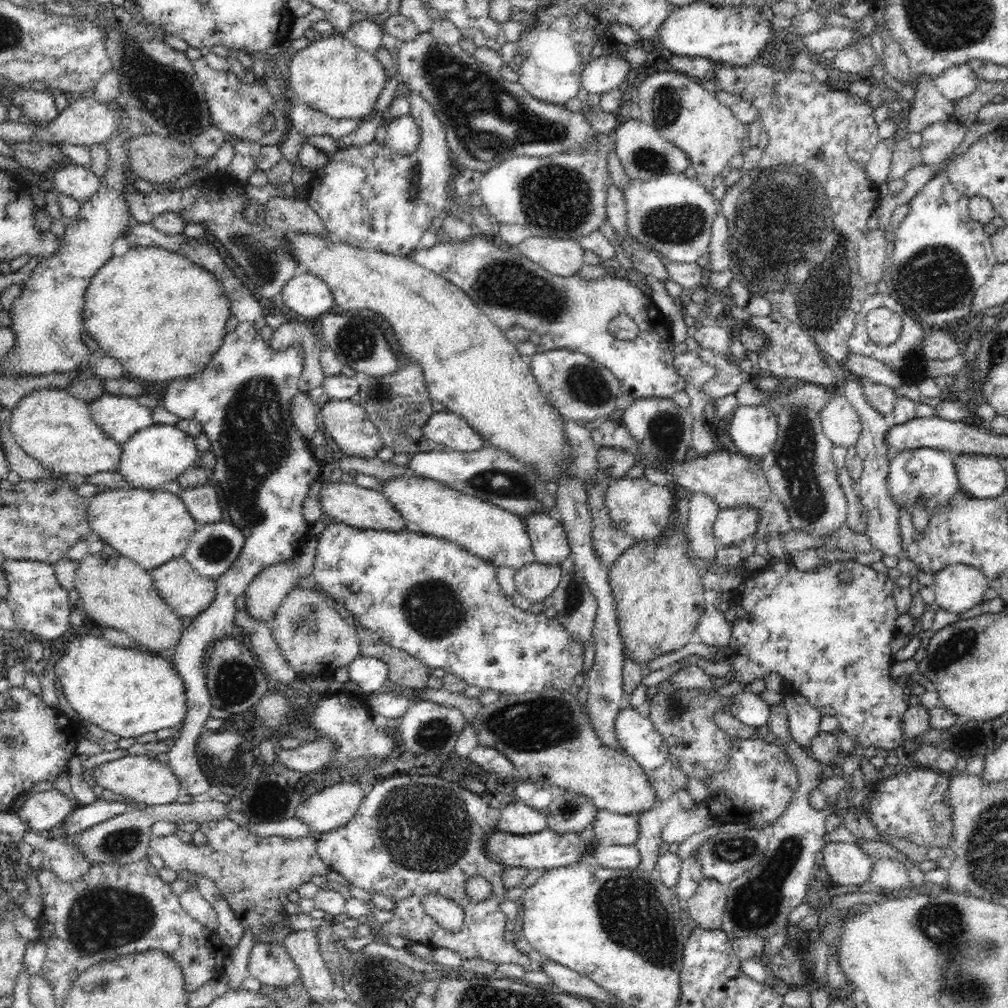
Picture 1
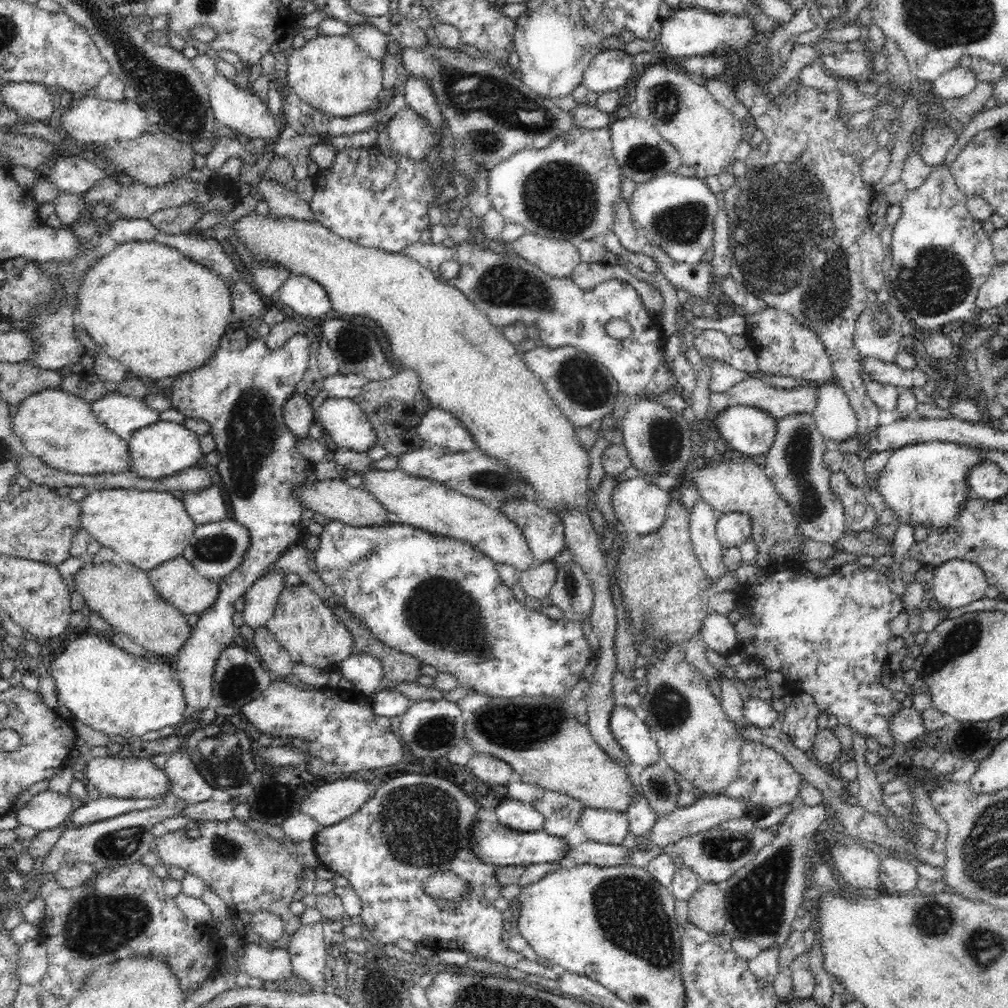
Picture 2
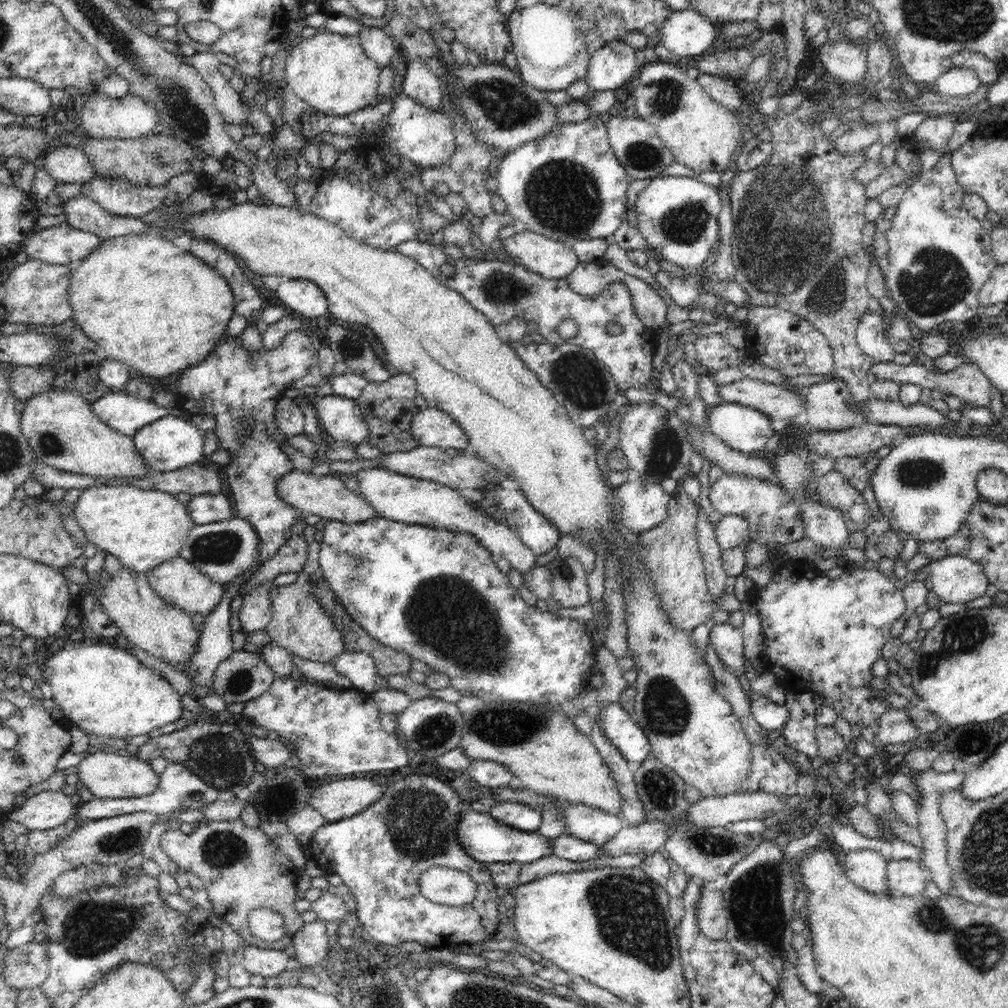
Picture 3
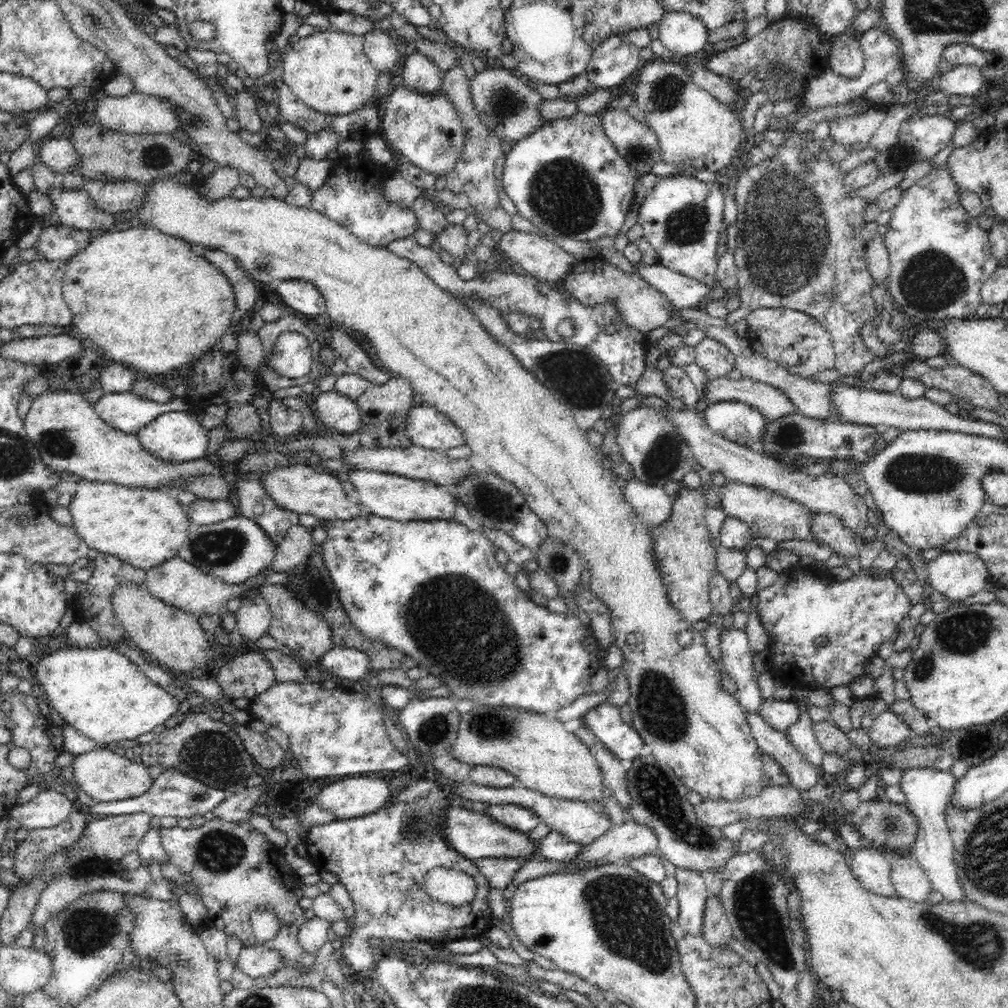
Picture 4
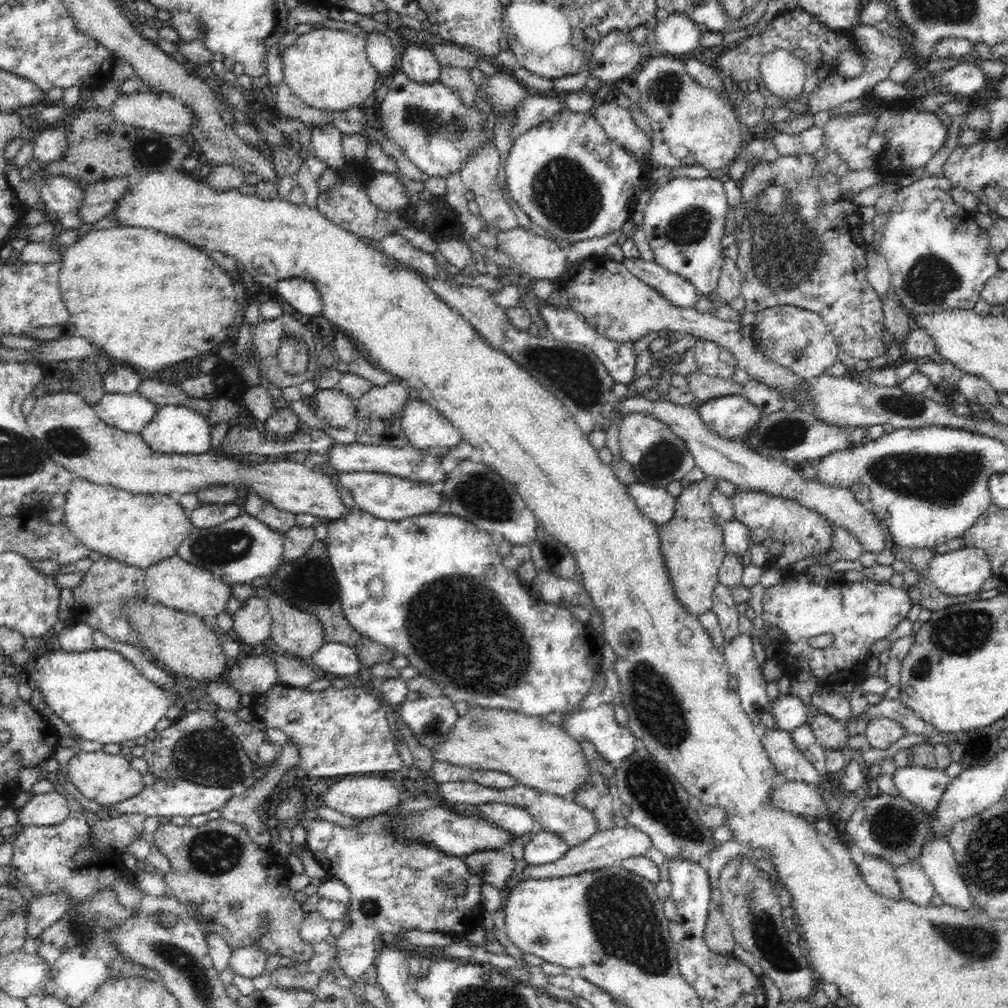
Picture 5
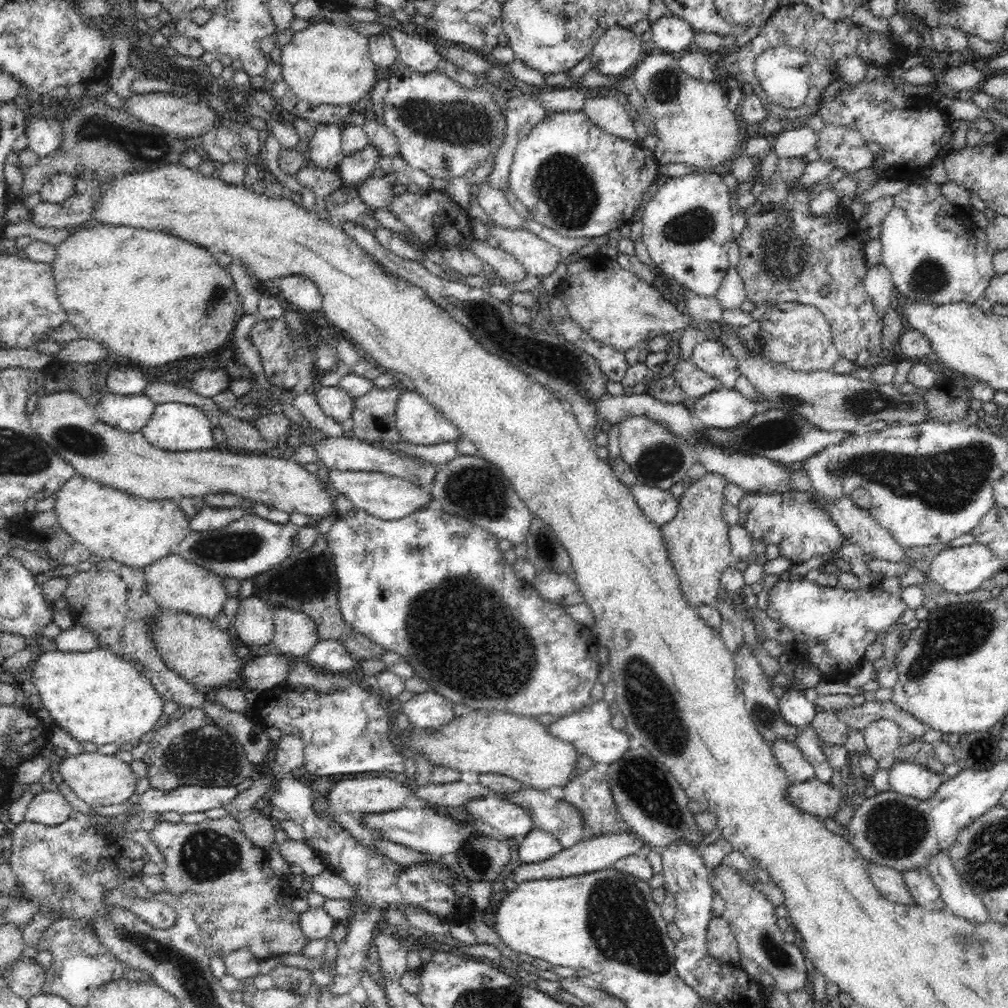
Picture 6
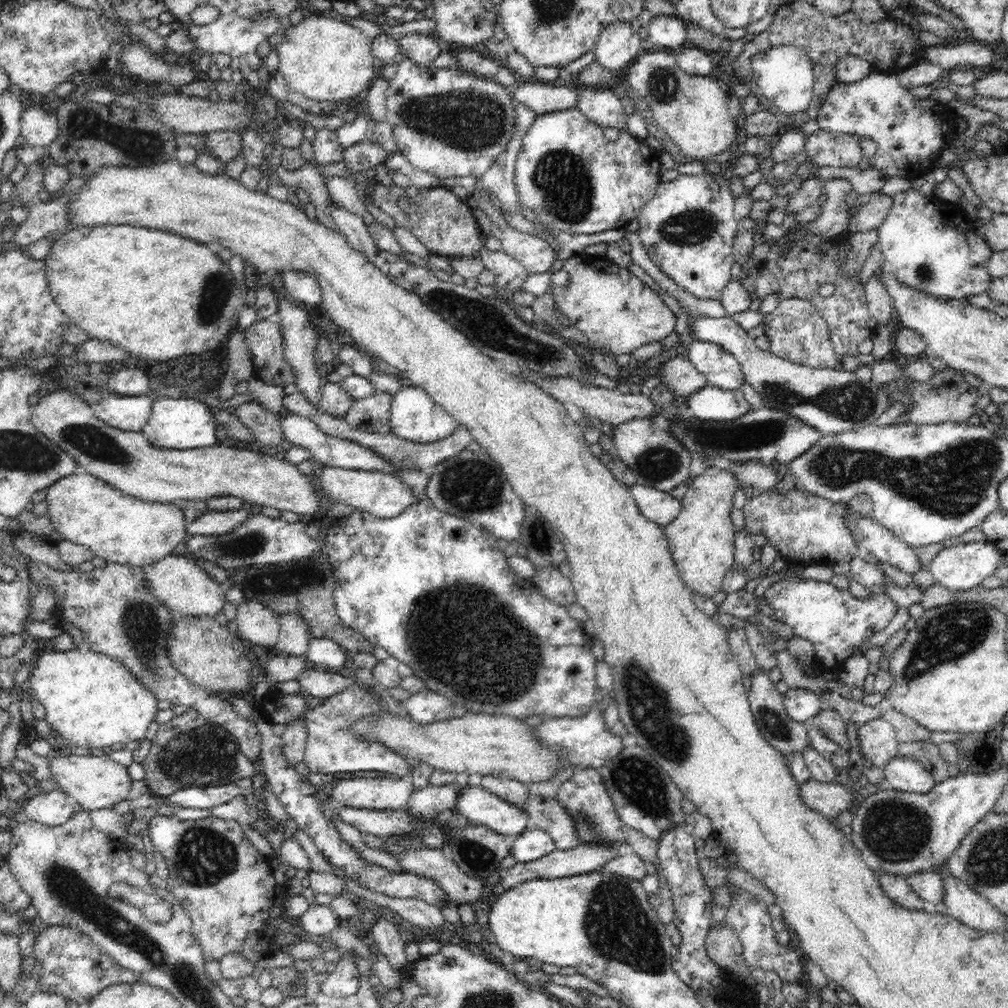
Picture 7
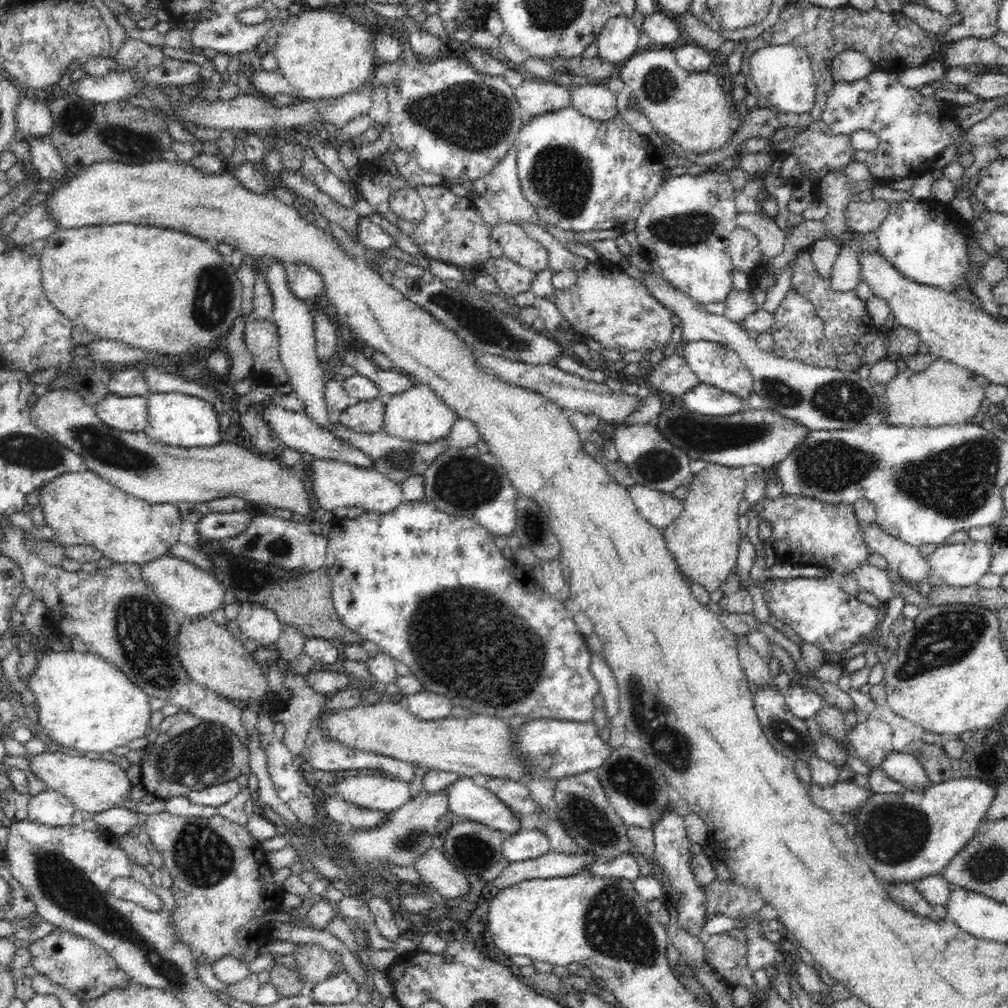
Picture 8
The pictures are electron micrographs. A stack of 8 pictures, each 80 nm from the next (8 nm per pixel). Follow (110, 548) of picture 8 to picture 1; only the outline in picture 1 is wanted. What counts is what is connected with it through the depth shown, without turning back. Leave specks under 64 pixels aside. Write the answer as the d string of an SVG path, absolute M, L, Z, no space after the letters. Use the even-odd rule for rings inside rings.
M103 489L91 497L87 523L104 545L110 545L119 556L137 562L148 572L183 556L189 538L198 527L180 496L163 489Z

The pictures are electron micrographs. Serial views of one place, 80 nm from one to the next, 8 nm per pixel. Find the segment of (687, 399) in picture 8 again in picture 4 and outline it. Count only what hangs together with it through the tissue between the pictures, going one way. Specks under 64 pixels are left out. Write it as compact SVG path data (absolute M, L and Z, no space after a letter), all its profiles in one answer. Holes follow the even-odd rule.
M738 401L709 404L704 420L716 434L750 448L759 447L767 423L760 411Z

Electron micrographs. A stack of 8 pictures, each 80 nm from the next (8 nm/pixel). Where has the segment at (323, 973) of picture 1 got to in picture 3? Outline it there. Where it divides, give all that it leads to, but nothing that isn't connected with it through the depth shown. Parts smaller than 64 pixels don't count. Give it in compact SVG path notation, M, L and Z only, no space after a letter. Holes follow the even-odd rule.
M316 919L314 922L305 923L294 936L294 959L295 965L302 971L311 970L314 965L320 964L330 950L327 946L326 923Z

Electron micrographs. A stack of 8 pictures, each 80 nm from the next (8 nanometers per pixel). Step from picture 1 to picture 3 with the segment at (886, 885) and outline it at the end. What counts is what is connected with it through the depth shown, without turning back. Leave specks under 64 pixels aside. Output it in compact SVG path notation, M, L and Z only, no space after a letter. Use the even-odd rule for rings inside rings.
M914 860L888 861L886 867L888 894L892 898L922 896L927 873L923 866Z

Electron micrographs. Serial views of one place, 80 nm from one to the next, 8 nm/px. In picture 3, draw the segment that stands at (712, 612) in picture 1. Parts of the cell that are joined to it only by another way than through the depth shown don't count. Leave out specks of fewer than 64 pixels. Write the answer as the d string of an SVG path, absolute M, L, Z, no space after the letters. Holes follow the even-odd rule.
M720 617L711 629L708 642L723 664L734 676L746 673L747 660L743 654L745 643L741 627L732 626L724 617Z

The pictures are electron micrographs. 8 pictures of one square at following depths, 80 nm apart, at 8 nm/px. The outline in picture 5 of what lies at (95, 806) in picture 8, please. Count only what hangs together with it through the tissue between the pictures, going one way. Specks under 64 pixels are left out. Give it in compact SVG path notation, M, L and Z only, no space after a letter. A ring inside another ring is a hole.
M100 750L98 752L80 751L70 758L66 768L68 780L76 786L84 798L95 800L98 804L112 806L136 796L145 786L142 774L130 765L130 759L124 755L112 755Z

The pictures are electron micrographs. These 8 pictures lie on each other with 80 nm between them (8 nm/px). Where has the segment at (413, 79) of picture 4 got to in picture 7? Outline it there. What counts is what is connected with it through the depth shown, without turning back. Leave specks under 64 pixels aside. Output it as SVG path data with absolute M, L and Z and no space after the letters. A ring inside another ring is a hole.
M406 33L398 39L400 57L410 57L414 63L431 66L431 62L442 52L442 48L430 35Z

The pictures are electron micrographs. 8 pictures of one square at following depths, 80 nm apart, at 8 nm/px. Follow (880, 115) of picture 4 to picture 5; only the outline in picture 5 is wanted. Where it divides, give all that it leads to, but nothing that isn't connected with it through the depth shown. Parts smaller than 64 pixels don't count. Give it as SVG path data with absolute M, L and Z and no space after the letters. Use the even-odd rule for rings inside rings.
M872 114L856 117L833 117L824 126L824 146L828 152L840 155L840 161L848 165L848 171L860 171L878 167L880 155L867 148L869 138L878 122Z

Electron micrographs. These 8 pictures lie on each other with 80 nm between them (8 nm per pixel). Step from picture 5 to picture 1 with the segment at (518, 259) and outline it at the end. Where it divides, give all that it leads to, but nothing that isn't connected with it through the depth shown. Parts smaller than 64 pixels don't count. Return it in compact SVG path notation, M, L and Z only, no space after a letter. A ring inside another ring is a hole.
M530 236L514 249L556 276L576 275L585 263L577 240Z

